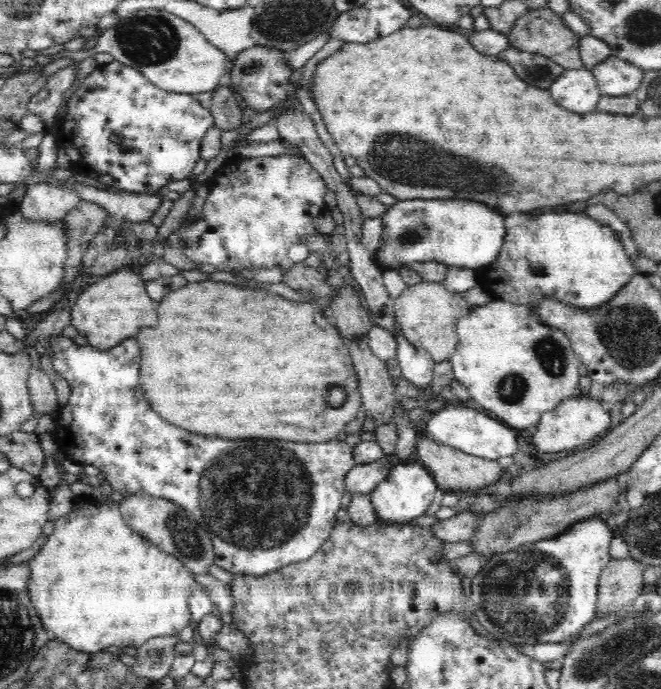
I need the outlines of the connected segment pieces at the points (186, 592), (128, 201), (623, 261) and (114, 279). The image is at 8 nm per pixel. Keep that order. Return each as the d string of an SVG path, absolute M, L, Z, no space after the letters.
M105 498L98 506L77 500L68 514L64 514L64 516L54 521L54 534L46 540L42 550L30 561L32 574L32 578L30 578L30 596L32 596L32 604L38 612L38 616L42 618L44 628L52 632L52 638L62 640L63 644L81 653L100 653L110 646L136 648L144 642L148 642L150 638L156 638L156 636L175 636L189 625L188 623L192 621L189 597L191 596L191 587L196 583L195 575L190 569L182 565L180 559L170 555L170 553L160 551L158 545L150 544L144 538L140 533L136 534L134 530L128 528L116 503Z
M62 183L62 185L68 185L68 187L72 187L78 196L80 196L80 200L84 201L92 201L100 206L103 206L108 213L120 220L130 221L130 223L138 223L138 222L148 222L150 221L153 213L160 206L163 201L155 195L155 193L130 193L126 191L106 191L106 189L98 189L91 185L70 185L67 183Z
M546 212L546 214L538 216L538 218L524 218L518 226L510 228L510 230L507 231L506 236L504 236L504 244L502 244L502 248L499 251L500 254L498 258L481 269L481 284L484 285L484 289L488 291L488 294L490 294L492 298L502 299L520 305L530 304L532 301L535 303L544 297L550 297L550 299L568 303L568 305L572 305L572 307L576 307L580 309L580 311L589 311L590 309L608 302L625 284L628 284L628 281L634 275L638 274L632 259L626 254L617 233L608 226L598 224L596 220L592 220L592 218L584 216L584 214L576 214L576 212Z
M127 267L105 275L101 281L91 284L79 294L75 304L70 308L72 326L77 328L79 333L86 336L90 346L109 352L122 340L135 337L142 326L154 326L156 324L156 304L146 294L145 286L146 281L138 273L134 273Z

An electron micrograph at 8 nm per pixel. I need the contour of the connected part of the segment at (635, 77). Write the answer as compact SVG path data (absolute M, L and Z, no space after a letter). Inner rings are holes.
M610 56L591 68L602 95L626 96L638 89L643 81L645 71L640 67Z

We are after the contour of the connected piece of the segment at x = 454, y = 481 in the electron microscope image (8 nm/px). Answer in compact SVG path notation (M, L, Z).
M422 429L417 438L415 458L431 472L439 488L449 491L456 489L469 491L490 485L496 482L504 472L502 461L488 460L484 457L471 455L456 447L442 444L427 436Z

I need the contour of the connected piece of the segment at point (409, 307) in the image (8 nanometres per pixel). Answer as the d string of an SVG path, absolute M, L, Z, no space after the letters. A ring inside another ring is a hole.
M424 280L404 290L394 303L395 320L400 332L416 348L429 352L435 363L450 361L458 344L457 322L470 311L471 306L461 293L450 291L443 283Z

